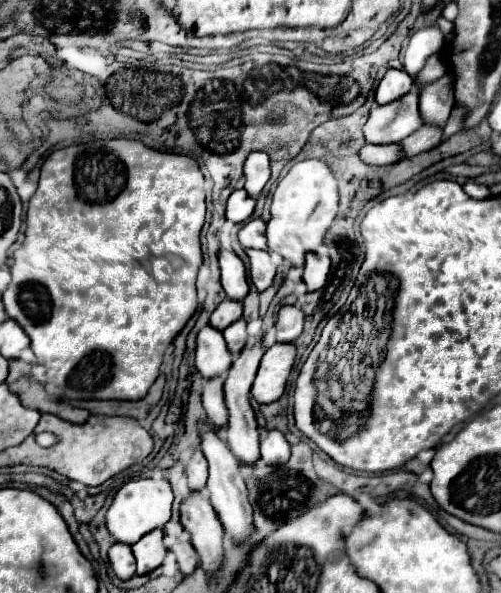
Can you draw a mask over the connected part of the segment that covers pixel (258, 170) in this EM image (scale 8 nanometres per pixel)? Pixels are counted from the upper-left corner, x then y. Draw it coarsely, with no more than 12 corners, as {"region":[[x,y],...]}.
{"region":[[250,153],[244,189],[256,199],[270,179],[270,157]]}

